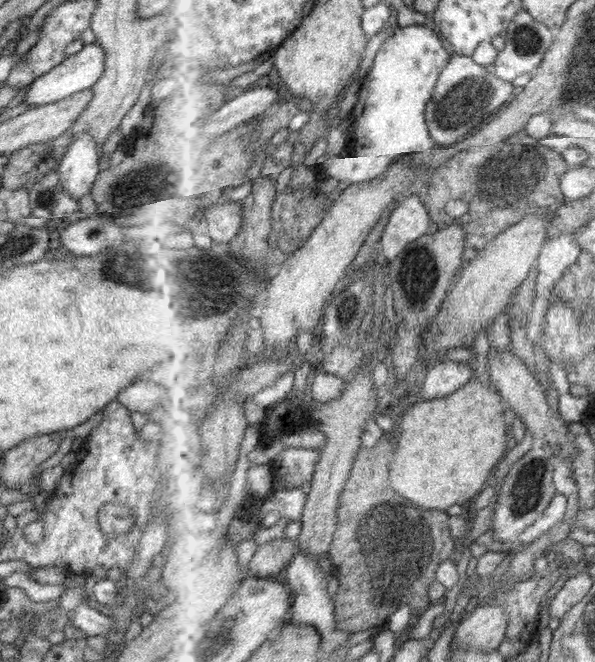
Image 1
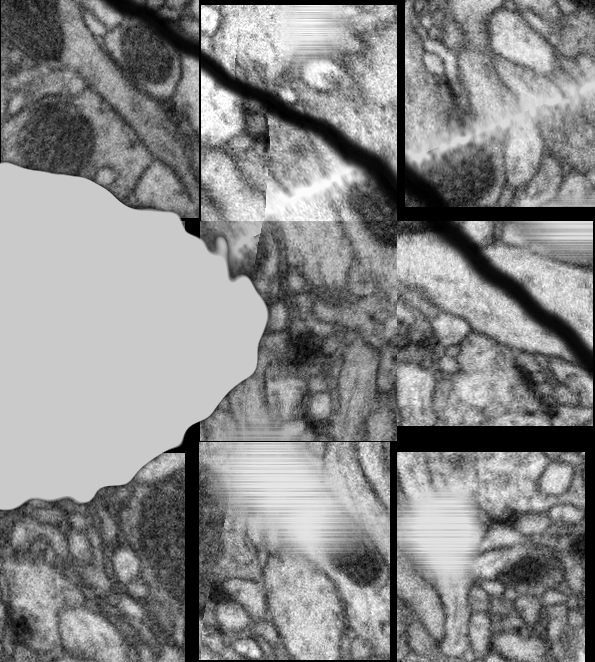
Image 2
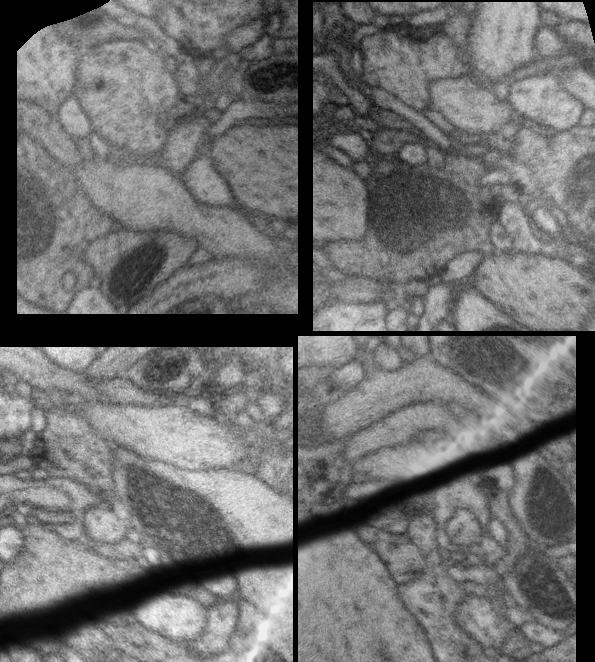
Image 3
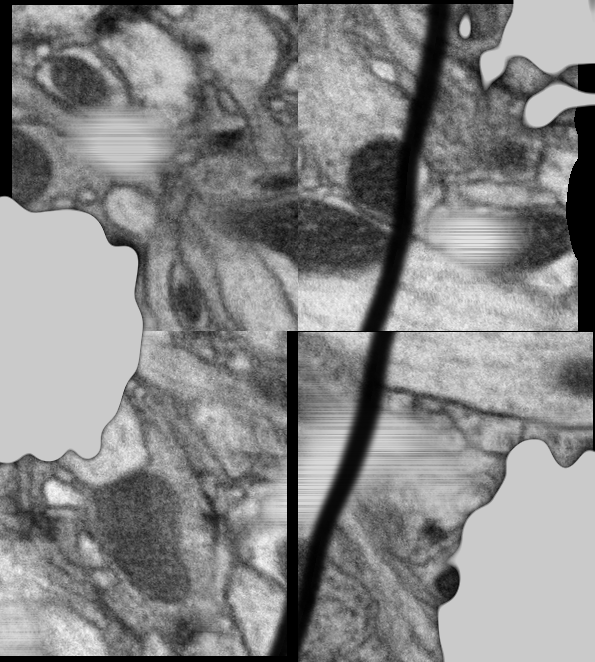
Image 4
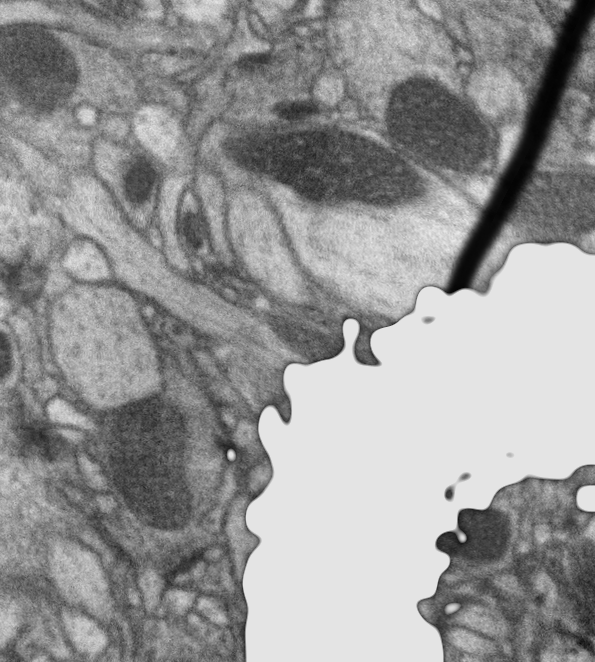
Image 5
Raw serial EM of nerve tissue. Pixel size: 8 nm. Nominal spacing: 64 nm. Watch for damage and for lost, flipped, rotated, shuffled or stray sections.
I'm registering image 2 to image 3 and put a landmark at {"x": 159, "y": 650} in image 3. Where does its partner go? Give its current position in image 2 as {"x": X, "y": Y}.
{"x": 554, "y": 137}

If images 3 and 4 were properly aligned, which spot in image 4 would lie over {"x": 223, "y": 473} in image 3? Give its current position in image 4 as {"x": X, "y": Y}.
{"x": 297, "y": 308}

